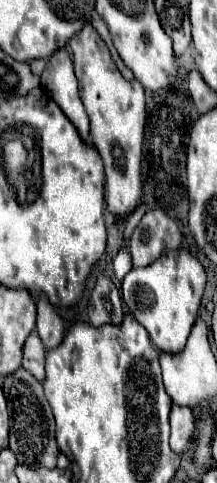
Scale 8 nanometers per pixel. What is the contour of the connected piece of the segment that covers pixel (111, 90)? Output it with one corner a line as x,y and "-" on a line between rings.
91,25
71,39
71,55
79,81
81,101
91,121
91,141
105,165
105,201
117,217
129,215
141,197
141,149
145,129
145,91
141,83
127,81
113,65
107,45

